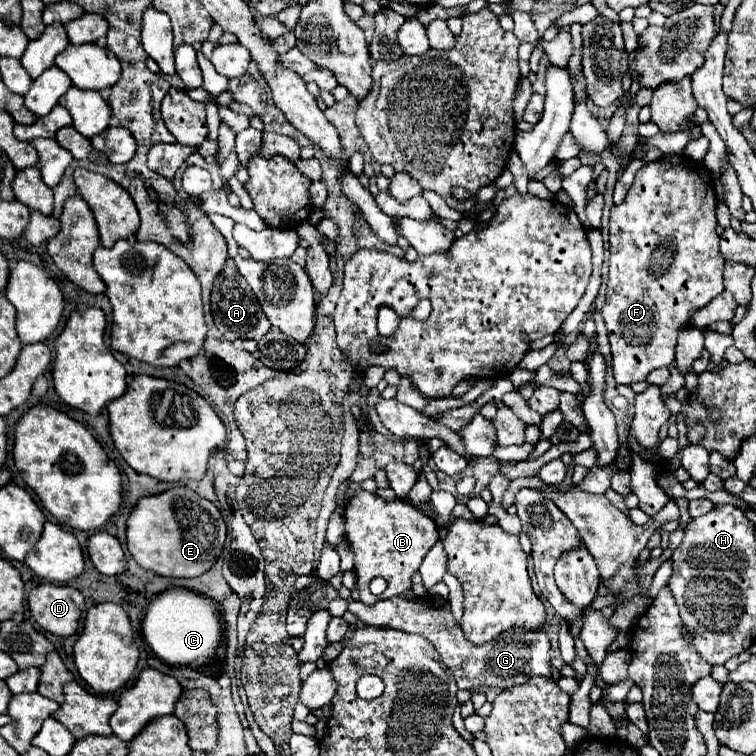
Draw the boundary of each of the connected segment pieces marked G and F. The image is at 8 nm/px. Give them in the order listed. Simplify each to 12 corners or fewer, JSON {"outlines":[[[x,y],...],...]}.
{"outlines":[[[444,598],[348,602],[364,624],[424,636],[458,688],[550,676],[550,640],[466,642]],[[640,168],[610,210],[618,384],[670,366],[724,290],[712,174]]]}

